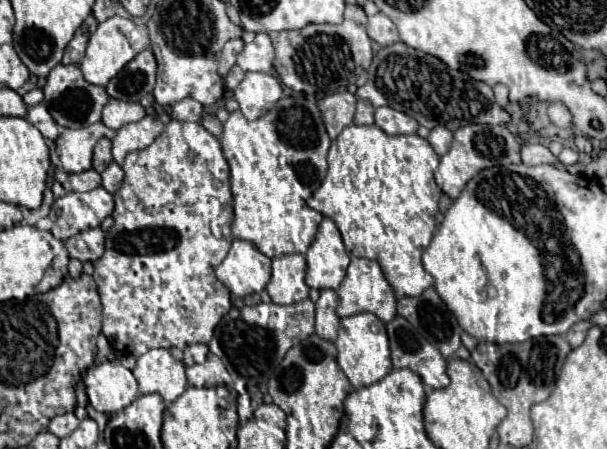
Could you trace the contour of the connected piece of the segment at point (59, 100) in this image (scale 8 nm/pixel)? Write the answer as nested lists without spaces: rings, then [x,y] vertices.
[[[56,65],[44,85],[44,103],[50,111],[50,115],[54,117],[54,121],[62,127],[70,127],[70,129],[80,129],[92,123],[100,121],[100,113],[104,103],[108,101],[108,93],[104,87],[92,85],[82,77],[82,71],[76,65]]]

